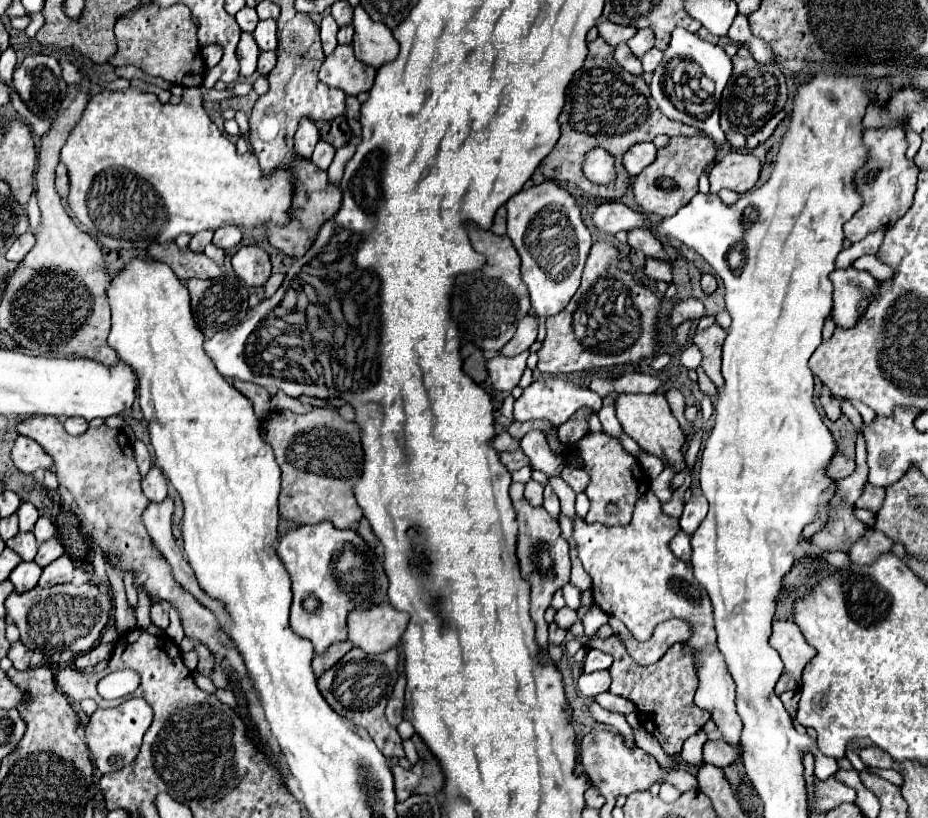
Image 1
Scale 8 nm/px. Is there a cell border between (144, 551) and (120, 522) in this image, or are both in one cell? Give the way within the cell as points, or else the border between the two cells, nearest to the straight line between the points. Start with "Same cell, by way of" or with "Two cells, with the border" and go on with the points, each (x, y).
Same cell, by way of (133, 547)

